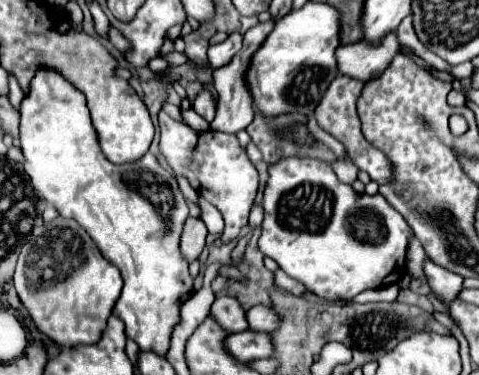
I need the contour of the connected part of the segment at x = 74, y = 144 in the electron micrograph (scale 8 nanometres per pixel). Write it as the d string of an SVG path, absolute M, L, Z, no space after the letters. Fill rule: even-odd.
M37 69L37 75L31 79L29 93L21 101L19 133L25 155L23 167L33 189L49 205L53 205L61 217L75 219L95 239L101 255L105 255L105 259L109 259L121 271L125 285L113 307L113 315L125 323L127 337L131 337L141 351L155 351L165 355L169 349L169 335L173 325L179 321L177 299L181 293L193 291L189 265L183 261L179 251L179 235L185 219L189 217L189 209L183 193L179 191L177 179L171 171L165 171L151 153L133 163L111 163L99 147L85 95L53 69Z

